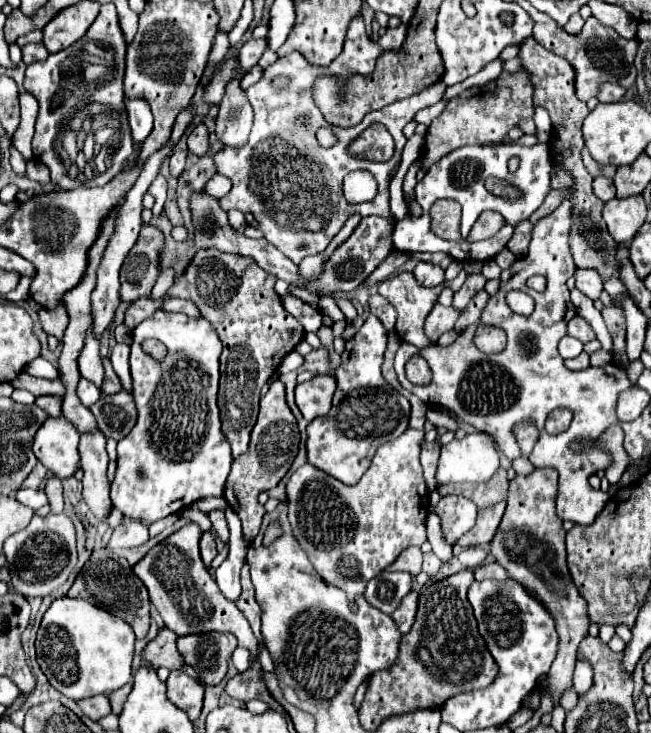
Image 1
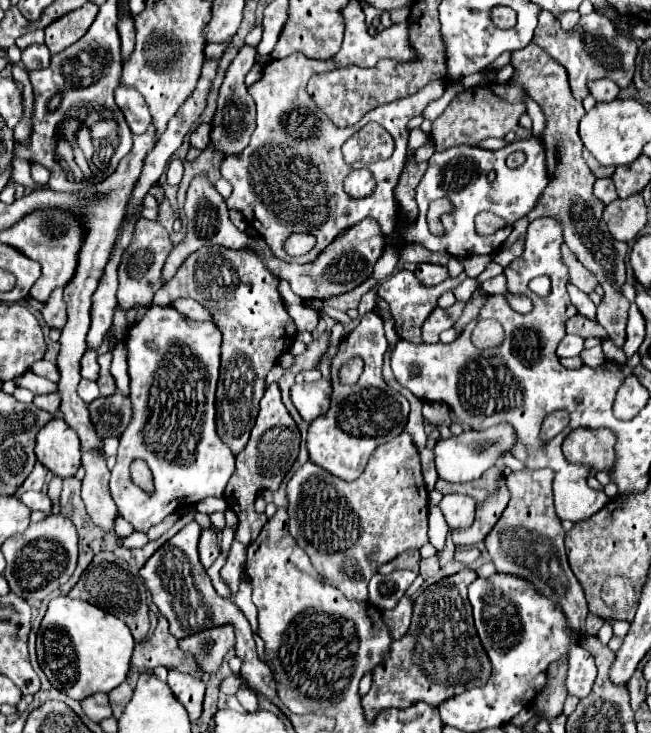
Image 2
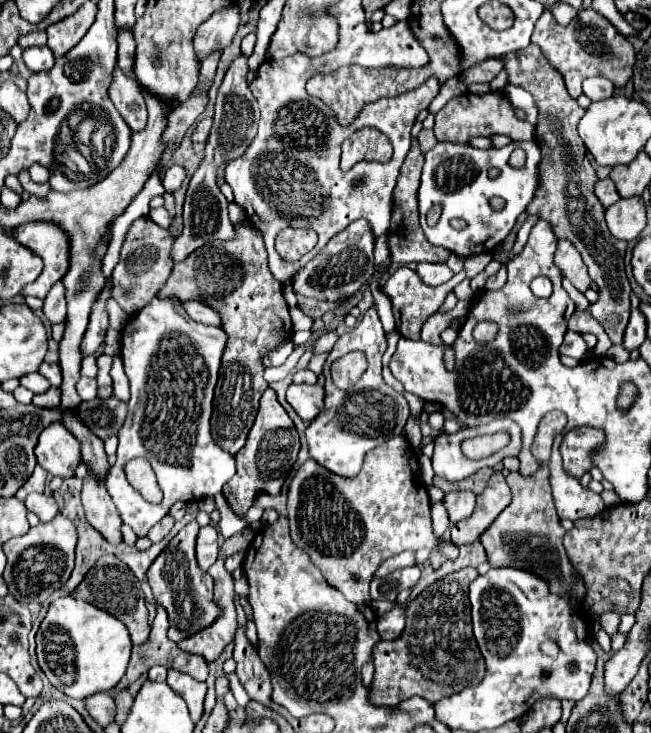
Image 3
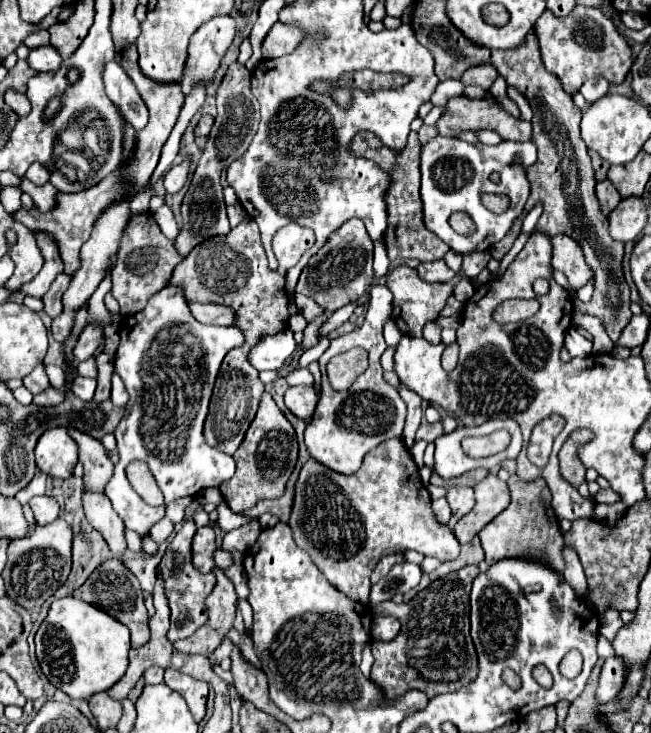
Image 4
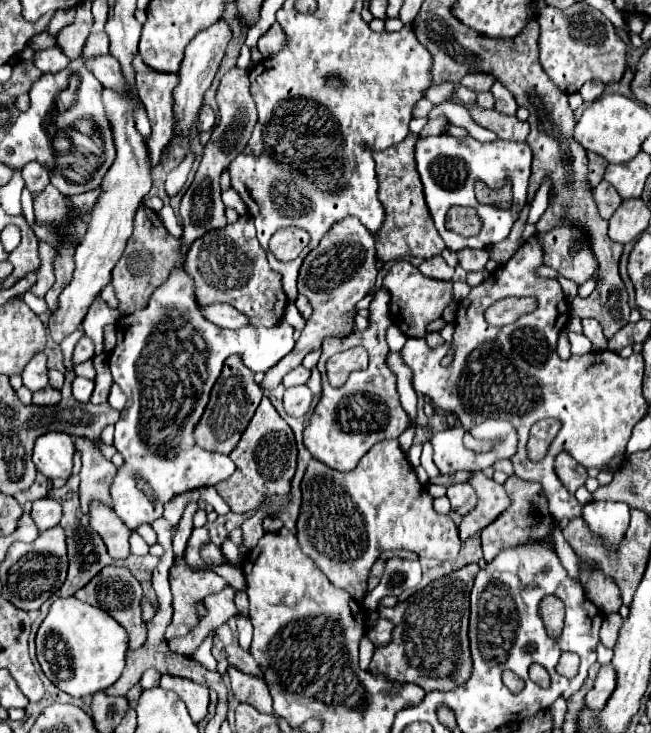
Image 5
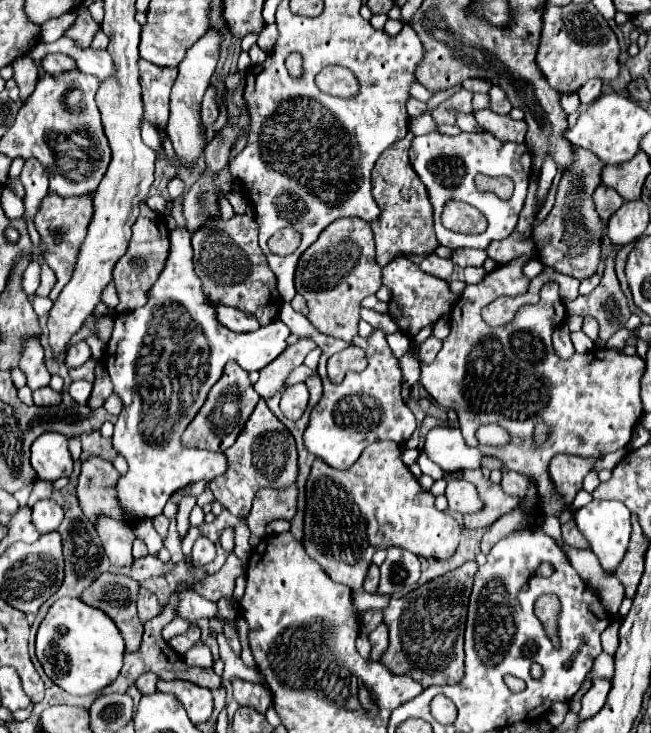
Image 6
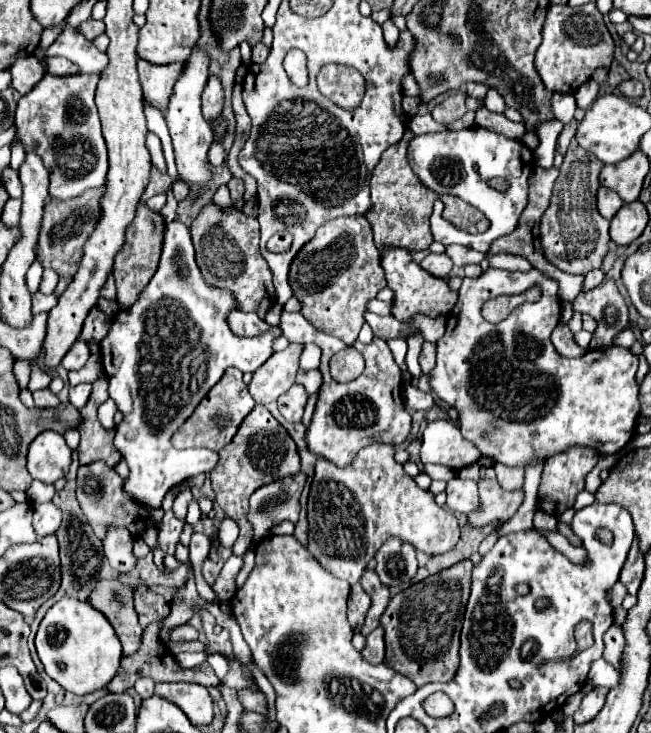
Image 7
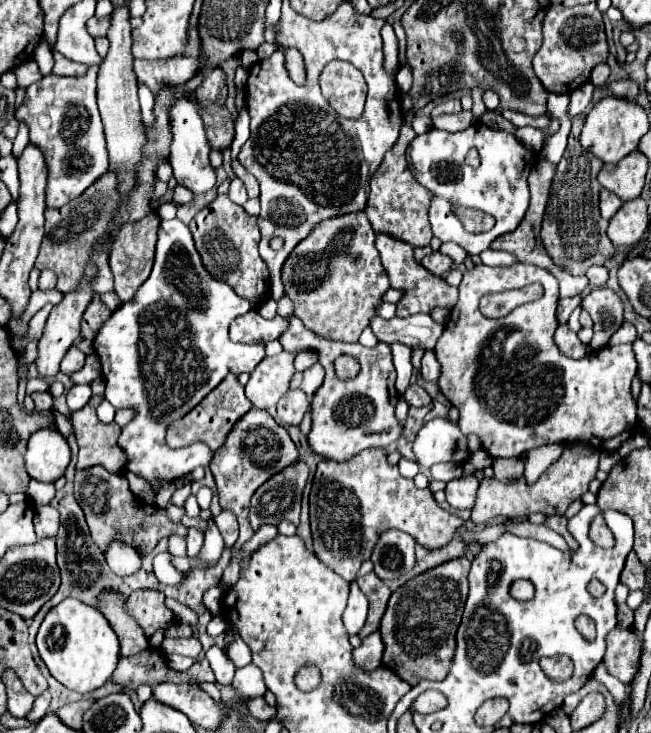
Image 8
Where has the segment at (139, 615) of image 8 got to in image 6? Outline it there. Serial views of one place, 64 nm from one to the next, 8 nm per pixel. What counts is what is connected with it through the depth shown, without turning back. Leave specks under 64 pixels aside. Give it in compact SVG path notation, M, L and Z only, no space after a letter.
M142 588L140 596L138 596L138 616L140 616L140 622L152 620L160 612L162 612L162 606L158 604L156 596L152 592L148 592L146 588Z

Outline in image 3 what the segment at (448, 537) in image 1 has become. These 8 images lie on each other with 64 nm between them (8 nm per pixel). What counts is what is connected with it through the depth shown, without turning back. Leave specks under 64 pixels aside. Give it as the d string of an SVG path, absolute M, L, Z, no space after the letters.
M448 492L442 500L450 522L454 522L454 524L470 518L470 514L474 510L474 502L476 502L476 496L472 492Z

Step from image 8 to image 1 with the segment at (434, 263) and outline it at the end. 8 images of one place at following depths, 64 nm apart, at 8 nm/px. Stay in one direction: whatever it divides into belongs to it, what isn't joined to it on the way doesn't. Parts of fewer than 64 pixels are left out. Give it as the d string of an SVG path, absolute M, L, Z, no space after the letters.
M418 262L412 274L416 276L416 282L424 288L434 288L444 282L444 270L430 262Z

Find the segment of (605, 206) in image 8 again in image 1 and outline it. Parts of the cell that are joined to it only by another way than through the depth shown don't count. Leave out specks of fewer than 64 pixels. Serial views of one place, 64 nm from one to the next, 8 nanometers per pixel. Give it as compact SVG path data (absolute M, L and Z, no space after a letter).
M604 176L594 178L594 194L596 194L602 202L612 200L612 198L616 196L616 188L614 188L612 178L604 178Z

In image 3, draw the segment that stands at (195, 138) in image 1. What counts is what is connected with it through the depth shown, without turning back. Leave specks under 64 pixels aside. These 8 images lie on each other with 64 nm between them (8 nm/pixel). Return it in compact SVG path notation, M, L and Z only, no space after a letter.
M204 118L196 124L196 130L192 132L192 142L206 142L208 134L210 134L210 126L212 126L212 120L210 118Z

